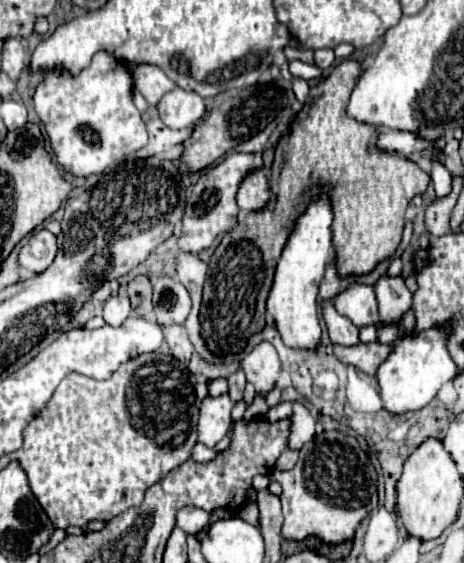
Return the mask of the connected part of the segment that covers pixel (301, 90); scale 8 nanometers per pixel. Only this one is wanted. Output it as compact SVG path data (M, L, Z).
M294 77L292 85L294 85L294 93L296 93L296 99L298 99L300 103L304 103L304 101L306 101L306 97L308 97L308 83L306 83L306 79Z

